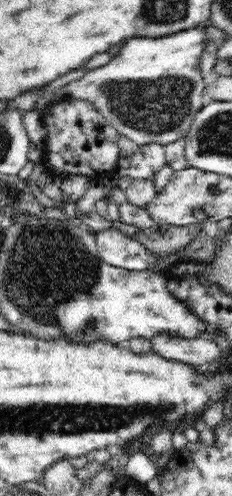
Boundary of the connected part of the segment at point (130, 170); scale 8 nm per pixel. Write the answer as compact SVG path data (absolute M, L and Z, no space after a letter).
M159 144L138 146L136 154L128 160L118 160L116 176L130 176L136 180L154 180L160 168L166 165L164 147Z

